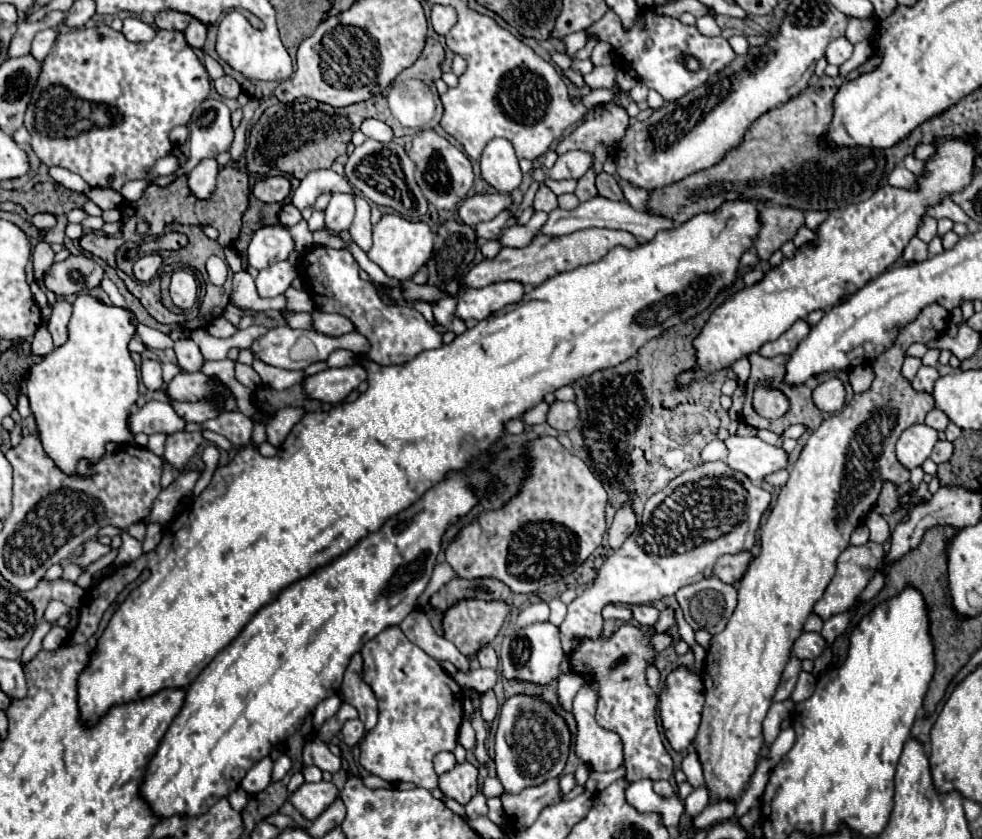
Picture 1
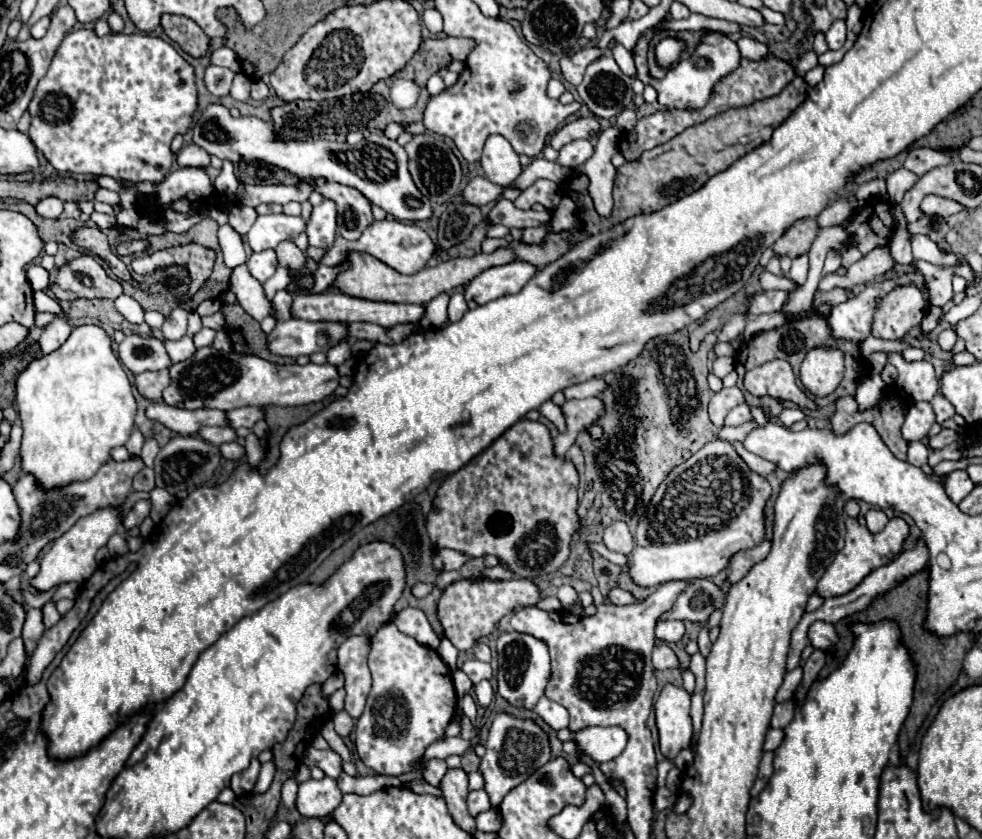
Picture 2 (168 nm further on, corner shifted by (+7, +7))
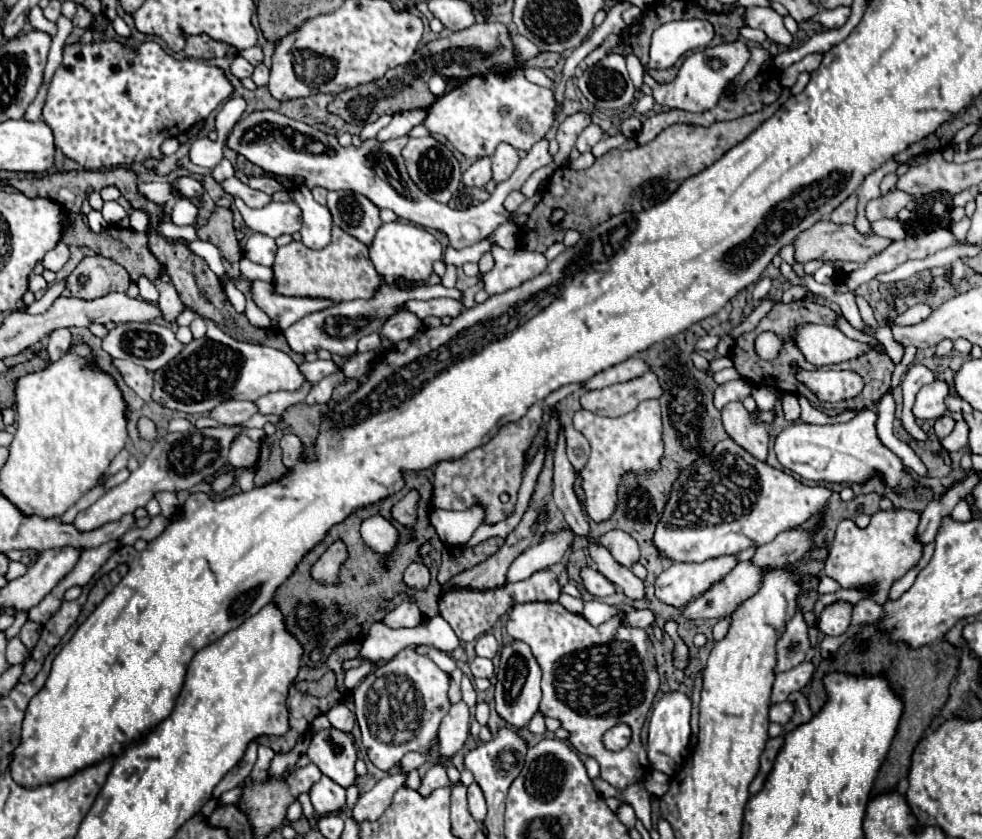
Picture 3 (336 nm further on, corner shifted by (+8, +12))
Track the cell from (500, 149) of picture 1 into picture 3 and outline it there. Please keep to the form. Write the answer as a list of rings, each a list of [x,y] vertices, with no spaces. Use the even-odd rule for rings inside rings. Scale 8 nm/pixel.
[[[501,143],[491,159],[493,159],[493,179],[497,183],[509,179],[511,173],[515,171],[517,163],[519,163],[517,151],[511,145],[507,145],[507,143]]]

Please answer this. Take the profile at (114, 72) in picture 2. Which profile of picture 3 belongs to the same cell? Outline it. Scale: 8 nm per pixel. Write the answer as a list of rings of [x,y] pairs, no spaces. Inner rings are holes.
[[[101,41],[89,45],[75,43],[63,49],[63,63],[55,71],[49,85],[43,119],[49,123],[55,135],[55,145],[65,153],[65,157],[77,161],[81,167],[125,167],[131,163],[141,163],[149,157],[161,159],[159,145],[167,137],[175,137],[193,127],[233,95],[235,87],[221,67],[199,59],[175,61],[155,41],[147,41],[135,49],[123,47],[117,41]]]

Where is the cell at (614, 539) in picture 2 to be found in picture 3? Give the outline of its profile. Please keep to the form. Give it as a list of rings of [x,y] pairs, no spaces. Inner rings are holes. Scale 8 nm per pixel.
[[[613,529],[609,533],[605,533],[601,539],[599,539],[599,545],[605,547],[613,559],[623,565],[623,567],[631,567],[639,561],[639,545],[637,541],[627,535],[625,531],[619,531],[619,529]]]

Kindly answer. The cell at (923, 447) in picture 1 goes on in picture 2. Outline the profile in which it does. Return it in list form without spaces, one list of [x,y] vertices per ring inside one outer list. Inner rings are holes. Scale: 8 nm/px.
[[[914,402],[902,424],[902,438],[906,442],[922,442],[928,436],[932,424],[934,424],[932,406],[928,402]]]

